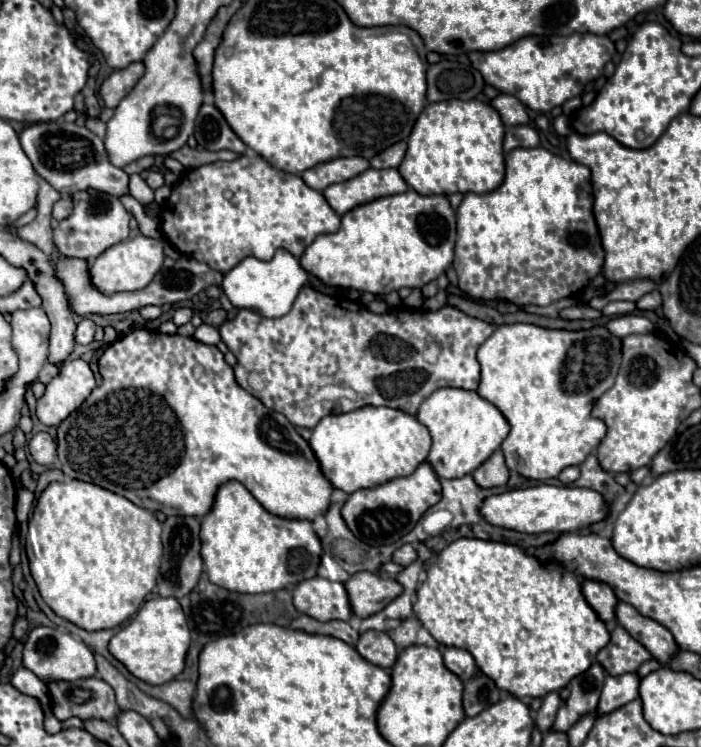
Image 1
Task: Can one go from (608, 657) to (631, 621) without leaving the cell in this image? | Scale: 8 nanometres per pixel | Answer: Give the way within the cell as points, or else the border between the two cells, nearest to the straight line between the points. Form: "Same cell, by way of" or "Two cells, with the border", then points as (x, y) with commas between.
Two cells, with the border (614, 624), (621, 625), (634, 639), (643, 643), (653, 658)

